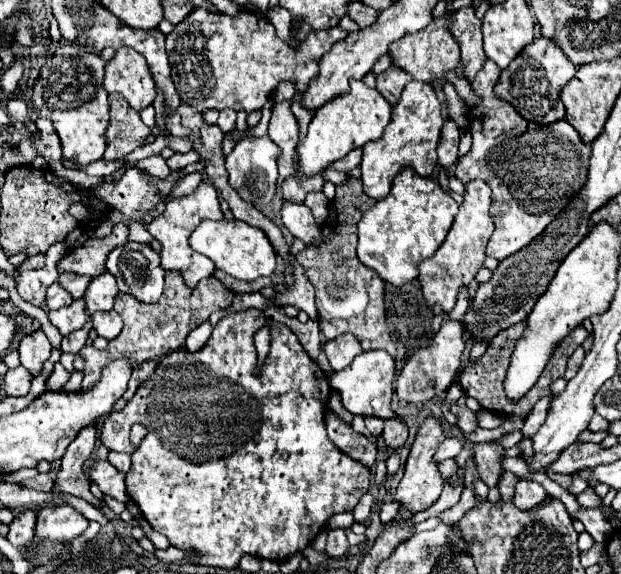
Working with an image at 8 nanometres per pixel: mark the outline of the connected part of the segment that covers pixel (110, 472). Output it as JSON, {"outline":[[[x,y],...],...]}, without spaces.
{"outline":[[[106,460],[94,462],[92,464],[92,480],[100,486],[100,490],[106,496],[116,498],[120,502],[128,500],[128,494],[126,494],[126,474],[116,470],[110,462],[106,462]]]}

